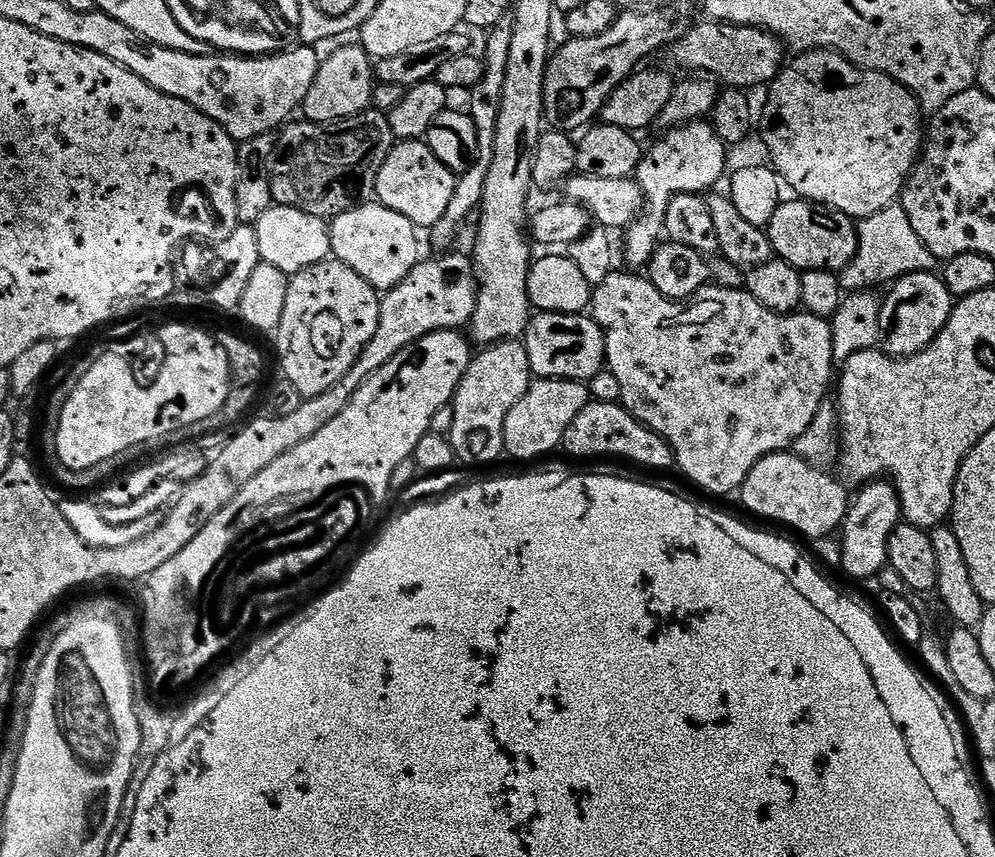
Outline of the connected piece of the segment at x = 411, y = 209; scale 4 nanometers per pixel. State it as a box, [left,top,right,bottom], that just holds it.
[375,139,457,230]

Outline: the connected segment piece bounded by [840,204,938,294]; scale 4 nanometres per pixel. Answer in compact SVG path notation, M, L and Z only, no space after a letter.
M895 204L878 214L868 216L857 225L859 246L855 258L841 272L841 284L847 293L860 292L882 284L898 280L906 273L935 271L938 266L936 256L926 250L926 246L915 234L903 205Z

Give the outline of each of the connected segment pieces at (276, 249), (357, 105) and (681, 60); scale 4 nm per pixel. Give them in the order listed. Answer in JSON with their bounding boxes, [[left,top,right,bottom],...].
[[254,203,332,274],[302,46,374,124],[671,22,786,90]]

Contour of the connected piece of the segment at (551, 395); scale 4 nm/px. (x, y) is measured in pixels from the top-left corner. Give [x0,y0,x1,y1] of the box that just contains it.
[505,379,589,460]

